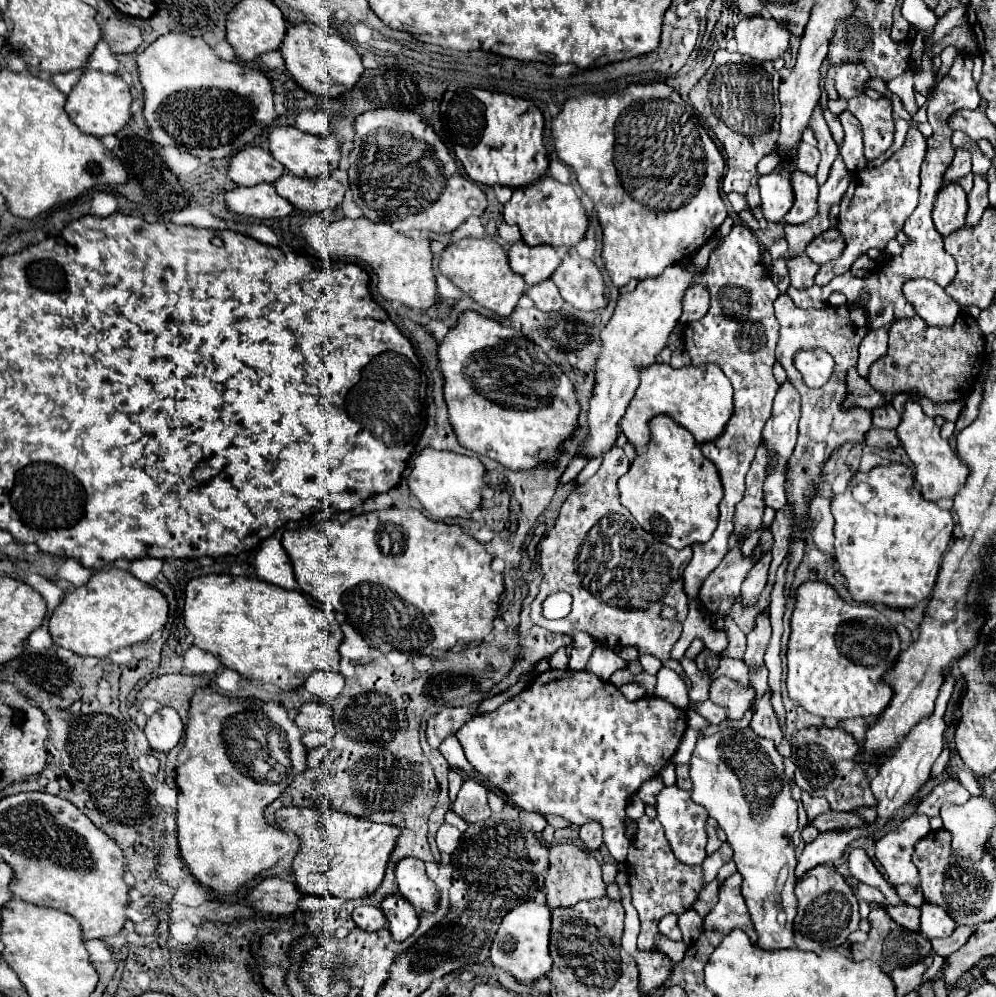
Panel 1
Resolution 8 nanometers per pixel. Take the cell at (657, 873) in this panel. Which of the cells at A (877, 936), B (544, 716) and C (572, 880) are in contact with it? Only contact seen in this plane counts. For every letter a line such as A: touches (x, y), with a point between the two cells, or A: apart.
A: apart
B: touches (628, 850)
C: apart

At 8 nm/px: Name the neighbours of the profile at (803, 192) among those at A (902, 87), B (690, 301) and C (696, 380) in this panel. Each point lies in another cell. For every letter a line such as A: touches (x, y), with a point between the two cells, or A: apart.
A: apart
B: apart
C: apart

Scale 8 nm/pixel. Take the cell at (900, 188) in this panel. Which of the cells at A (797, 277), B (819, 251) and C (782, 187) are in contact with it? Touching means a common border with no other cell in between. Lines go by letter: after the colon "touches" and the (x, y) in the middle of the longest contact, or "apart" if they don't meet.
A: touches (815, 274)
B: touches (842, 250)
C: apart

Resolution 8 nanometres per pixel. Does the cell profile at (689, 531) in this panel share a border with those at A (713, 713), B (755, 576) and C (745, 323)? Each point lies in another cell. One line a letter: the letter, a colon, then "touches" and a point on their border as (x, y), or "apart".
A: apart
B: apart
C: touches (722, 494)

